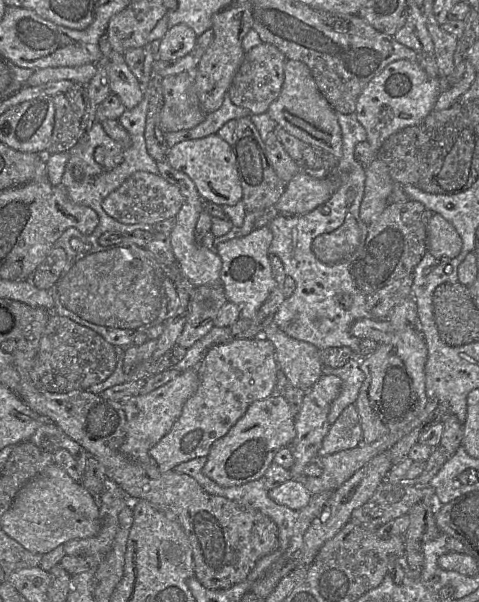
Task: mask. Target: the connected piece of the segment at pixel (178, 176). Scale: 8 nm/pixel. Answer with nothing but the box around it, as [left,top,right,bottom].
[157,159,221,288]

